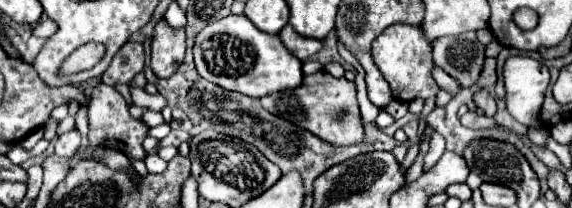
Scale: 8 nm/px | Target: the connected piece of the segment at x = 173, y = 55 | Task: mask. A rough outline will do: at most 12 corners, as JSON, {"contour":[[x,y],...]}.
{"contour":[[162,18],[152,36],[150,68],[168,78],[182,64],[184,28]]}

